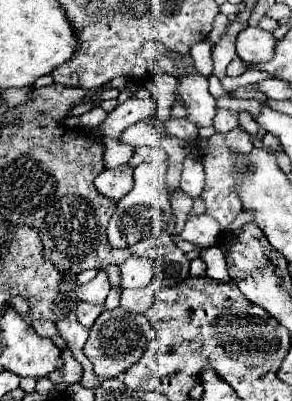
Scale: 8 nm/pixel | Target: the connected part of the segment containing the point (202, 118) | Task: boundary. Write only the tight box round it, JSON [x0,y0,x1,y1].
[176,68,216,128]

